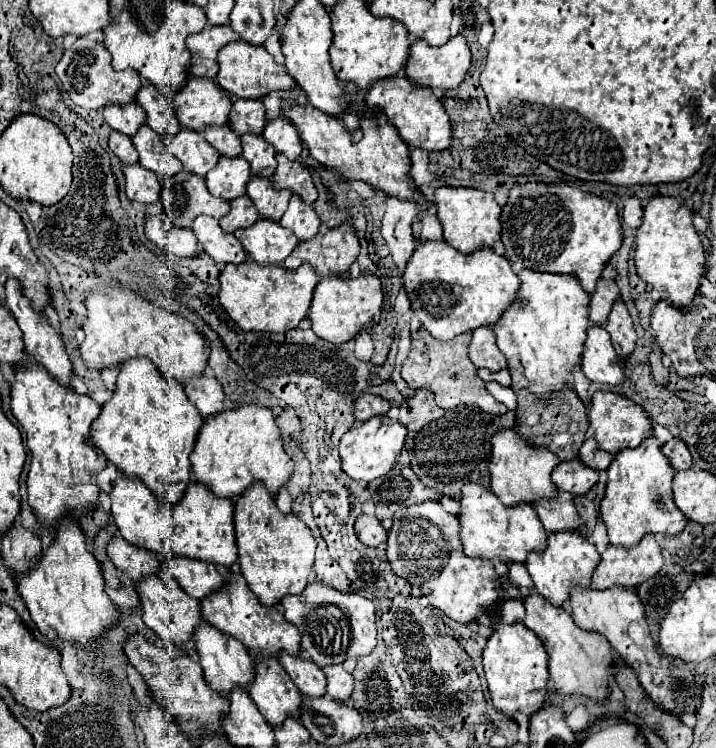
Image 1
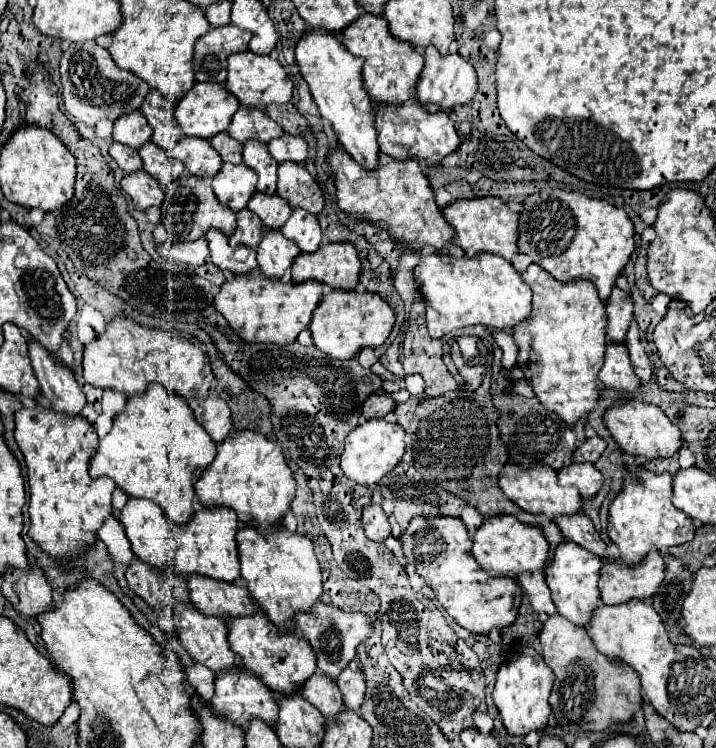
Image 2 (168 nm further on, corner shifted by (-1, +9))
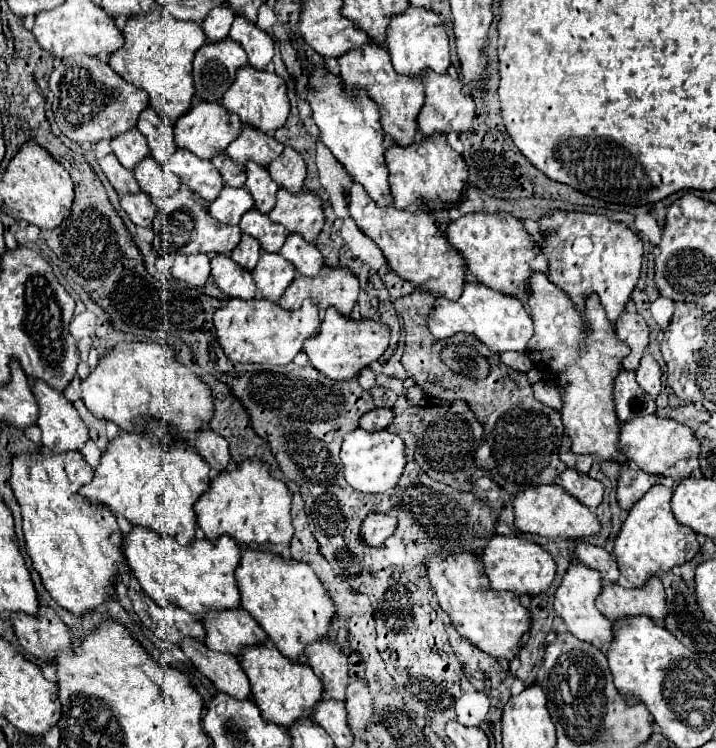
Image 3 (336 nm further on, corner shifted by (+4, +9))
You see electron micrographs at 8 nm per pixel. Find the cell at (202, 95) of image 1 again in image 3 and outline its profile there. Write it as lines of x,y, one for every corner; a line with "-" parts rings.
199,102
199,104
191,106
191,110
175,122
175,144
177,144
177,148
193,152
197,158
211,160
219,152
225,152
227,144
231,144
231,140
235,140
235,136
239,136
239,132
241,132
241,124
235,114
225,112
225,108
219,104

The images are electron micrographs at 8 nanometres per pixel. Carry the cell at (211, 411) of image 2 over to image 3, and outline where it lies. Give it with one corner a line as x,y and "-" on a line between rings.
201,430
195,436
195,448
201,454
201,458
211,466
213,476
217,476
219,472
225,472
231,456
229,456
229,448
227,448
227,440
223,440
219,434
215,434
213,430

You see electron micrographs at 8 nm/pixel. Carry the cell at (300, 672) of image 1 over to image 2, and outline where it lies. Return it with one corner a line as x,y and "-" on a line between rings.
316,672
310,676
308,684
302,686
304,698
314,704
324,716
334,716
342,710
342,694
334,680
328,680
328,676

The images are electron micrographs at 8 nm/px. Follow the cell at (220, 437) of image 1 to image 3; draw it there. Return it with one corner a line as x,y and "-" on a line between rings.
245,460
237,470
223,472
211,482
209,492
195,504
195,512
205,538
211,542
227,534
243,548
281,554
293,538
289,506
289,488
269,474
269,466
259,460

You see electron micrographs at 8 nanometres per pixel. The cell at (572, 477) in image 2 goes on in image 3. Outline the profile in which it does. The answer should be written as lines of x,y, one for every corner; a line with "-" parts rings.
565,470
563,474
559,474
555,484
559,484
569,496
577,498
589,510
595,510
603,500
603,484
575,470

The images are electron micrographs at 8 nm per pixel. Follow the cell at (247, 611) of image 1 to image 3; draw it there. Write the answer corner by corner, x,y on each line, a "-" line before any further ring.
271,646
245,648
241,656
241,666
249,676
251,696
253,696
253,702
259,706
263,720
273,722
285,730
303,716
311,718
313,708
323,698
323,684
311,672
311,668
299,662
291,664
291,660
287,660
281,652
277,652
277,648
271,648

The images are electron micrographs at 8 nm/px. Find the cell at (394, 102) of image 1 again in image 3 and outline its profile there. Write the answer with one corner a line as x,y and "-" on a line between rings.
431,136
431,138
421,138
421,142
415,142
407,148
401,146
391,146
387,150
387,168
389,168
389,184
391,184
391,194
395,198
397,208
407,208
409,204
421,200
425,204
433,202
437,210
449,210
453,204
463,200
463,192
469,186
469,176
467,176
467,166
449,144
445,136

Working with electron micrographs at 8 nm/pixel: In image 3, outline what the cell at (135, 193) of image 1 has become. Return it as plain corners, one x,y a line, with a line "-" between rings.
145,192
133,194
133,196
123,196
121,198
121,206
127,212
129,220
135,226
143,226
143,228
151,228
153,218
157,214
157,206
153,204
151,196
147,196

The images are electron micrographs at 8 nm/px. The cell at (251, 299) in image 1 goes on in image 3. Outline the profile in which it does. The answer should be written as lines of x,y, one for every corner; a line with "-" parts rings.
227,300
213,316
217,340
231,362
239,364
275,364
287,366
303,350
303,342
319,334
319,310
311,300
305,300
301,310
289,312
269,300

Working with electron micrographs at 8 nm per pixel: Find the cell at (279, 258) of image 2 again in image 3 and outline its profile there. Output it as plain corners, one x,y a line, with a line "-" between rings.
263,252
259,264
253,270
253,280
257,284
257,292
261,298
279,302
279,296
287,290
291,280
295,278
295,268
279,254

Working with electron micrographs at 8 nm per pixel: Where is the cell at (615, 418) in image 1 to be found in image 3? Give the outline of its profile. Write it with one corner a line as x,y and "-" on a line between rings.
643,416
629,420
621,426
621,448
623,454
633,460
643,472
671,476
675,484
693,474
699,468
699,440
691,432
691,428
659,416

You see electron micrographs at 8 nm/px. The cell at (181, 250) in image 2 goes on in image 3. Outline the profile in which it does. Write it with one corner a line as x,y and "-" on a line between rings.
195,254
195,256
175,256
173,258
173,278
187,282
189,286
205,286
209,280
209,256

